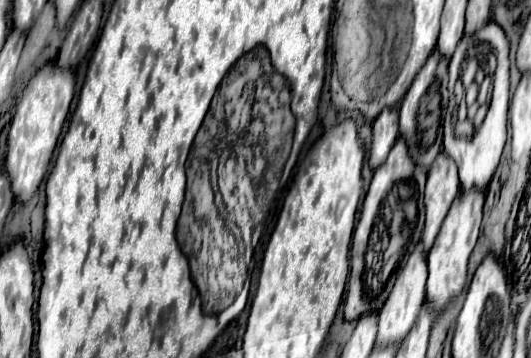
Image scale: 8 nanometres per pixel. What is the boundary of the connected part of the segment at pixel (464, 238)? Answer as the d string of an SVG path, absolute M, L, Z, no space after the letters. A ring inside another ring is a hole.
M469 191L459 193L459 197L451 203L449 213L439 229L439 235L429 251L427 263L429 263L429 277L427 277L427 303L433 305L435 313L439 313L451 299L455 299L463 285L467 275L467 261L469 255L477 243L479 237L479 225L481 225L481 209L483 209L485 193L481 191Z

